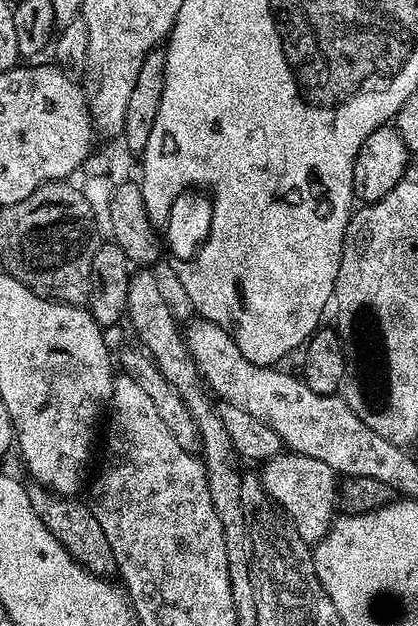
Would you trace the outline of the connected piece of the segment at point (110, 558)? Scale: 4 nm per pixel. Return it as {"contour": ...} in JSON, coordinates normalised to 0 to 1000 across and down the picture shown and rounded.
{"contour":[[[91,772],[67,773],[65,789],[79,816],[89,816],[89,823],[103,831],[127,861],[136,861],[136,867],[146,867],[146,874],[165,880],[165,887],[187,903],[196,903],[211,915],[230,915],[249,925],[263,923],[266,914],[268,917],[278,914],[270,874],[261,874],[261,861],[251,861],[242,835],[232,835],[232,829],[218,821],[215,805],[199,802],[196,807],[194,802],[179,800],[189,797],[170,791],[124,788]]]}

